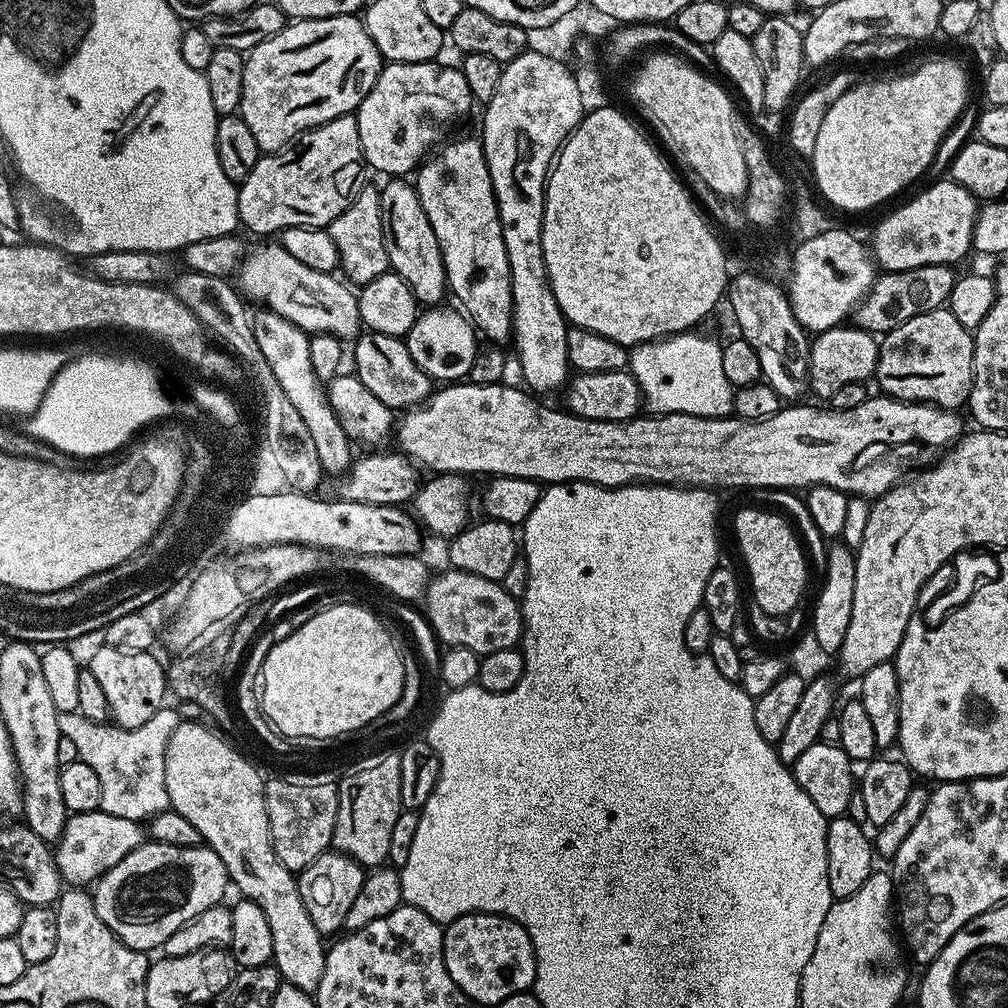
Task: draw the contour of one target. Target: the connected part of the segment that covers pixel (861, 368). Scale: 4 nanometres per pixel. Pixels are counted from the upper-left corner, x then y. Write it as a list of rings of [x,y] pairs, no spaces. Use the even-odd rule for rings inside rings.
[[[841,326],[819,333],[810,344],[808,386],[811,395],[821,396],[824,399],[821,401],[828,402],[834,394],[838,394],[838,390],[842,390],[842,386],[871,381],[876,375],[879,353],[877,337],[861,328]]]

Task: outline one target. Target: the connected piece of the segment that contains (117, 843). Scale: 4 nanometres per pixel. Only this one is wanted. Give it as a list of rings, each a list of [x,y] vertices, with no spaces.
[[[102,810],[69,815],[59,840],[54,844],[56,868],[60,872],[60,879],[68,886],[91,885],[103,876],[106,869],[122,862],[122,858],[126,858],[130,850],[145,843],[145,840],[146,828],[139,820],[114,818],[114,814],[106,814]]]

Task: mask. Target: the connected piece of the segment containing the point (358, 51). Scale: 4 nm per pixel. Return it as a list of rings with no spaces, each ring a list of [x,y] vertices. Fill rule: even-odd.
[[[359,15],[318,18],[317,20],[297,20],[295,22],[285,23],[284,29],[278,34],[274,34],[274,38],[266,38],[266,42],[254,46],[252,51],[247,53],[244,61],[244,73],[242,74],[242,102],[240,103],[238,115],[246,122],[246,126],[250,126],[251,132],[254,133],[254,138],[258,141],[261,153],[267,154],[281,151],[289,147],[302,133],[308,132],[311,128],[322,126],[339,116],[347,116],[355,113],[356,109],[359,108],[360,104],[366,98],[366,94],[370,94],[370,90],[378,78],[381,67],[382,57],[378,46],[374,46],[370,34],[366,34],[364,21]]]

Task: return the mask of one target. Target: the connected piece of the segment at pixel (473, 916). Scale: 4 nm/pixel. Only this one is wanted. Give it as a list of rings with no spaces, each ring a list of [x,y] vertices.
[[[467,912],[444,928],[444,961],[450,978],[477,1005],[494,1006],[536,983],[536,955],[530,934],[517,920],[489,912]]]

